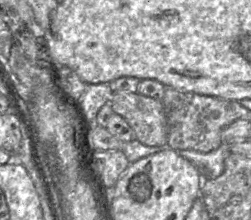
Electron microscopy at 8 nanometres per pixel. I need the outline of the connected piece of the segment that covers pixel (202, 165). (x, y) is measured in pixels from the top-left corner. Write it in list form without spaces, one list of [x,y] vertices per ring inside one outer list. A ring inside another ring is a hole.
[[[228,144],[208,153],[194,150],[176,150],[177,153],[191,162],[203,180],[215,179],[224,171],[224,161],[231,154]]]

